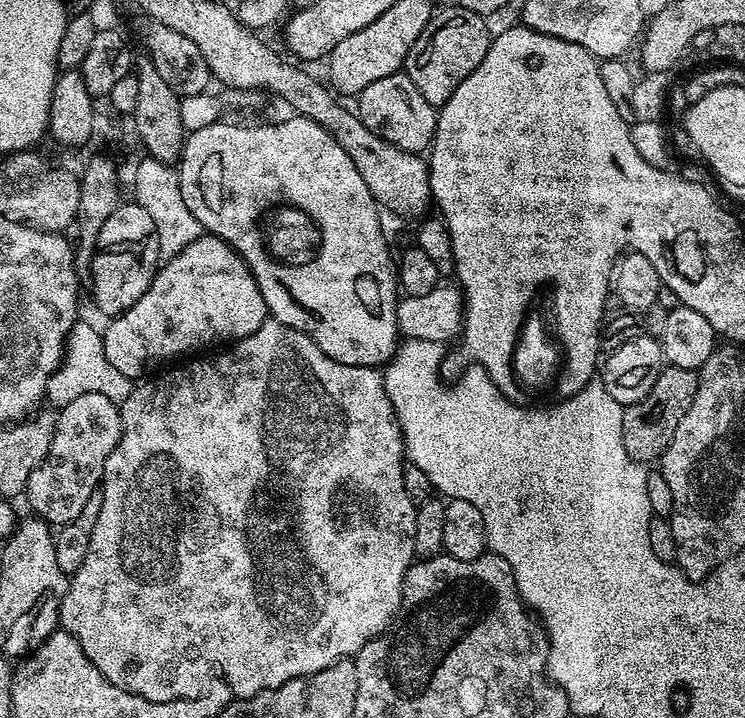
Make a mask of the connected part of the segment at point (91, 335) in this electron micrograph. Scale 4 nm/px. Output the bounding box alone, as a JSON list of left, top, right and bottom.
[46,322,133,406]

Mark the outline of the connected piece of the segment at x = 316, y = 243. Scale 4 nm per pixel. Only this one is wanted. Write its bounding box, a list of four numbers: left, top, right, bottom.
[178,115,402,369]

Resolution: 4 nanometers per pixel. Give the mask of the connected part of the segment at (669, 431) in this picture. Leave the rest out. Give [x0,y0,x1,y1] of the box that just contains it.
[622,367,697,465]

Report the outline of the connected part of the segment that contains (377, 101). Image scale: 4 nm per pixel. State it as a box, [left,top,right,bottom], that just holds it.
[354,71,437,153]

